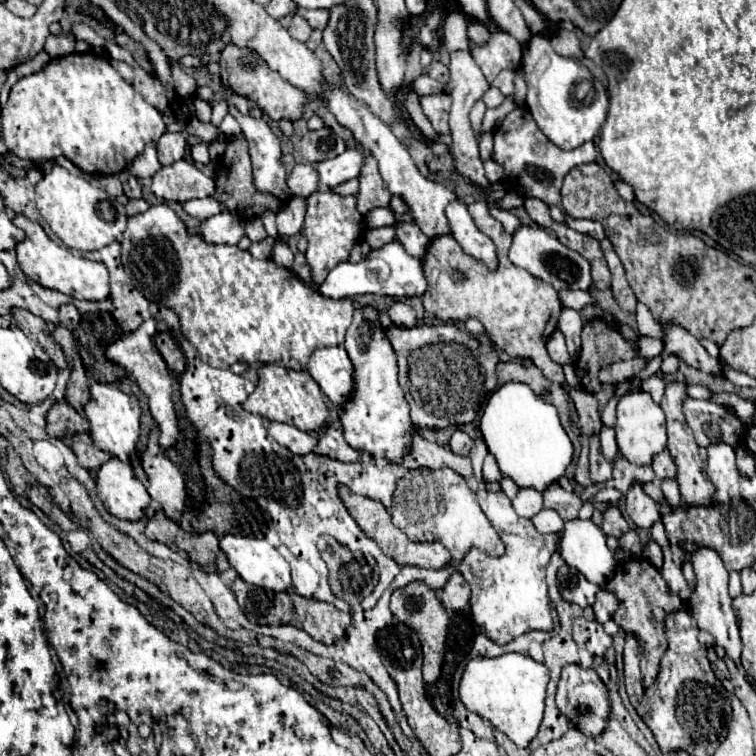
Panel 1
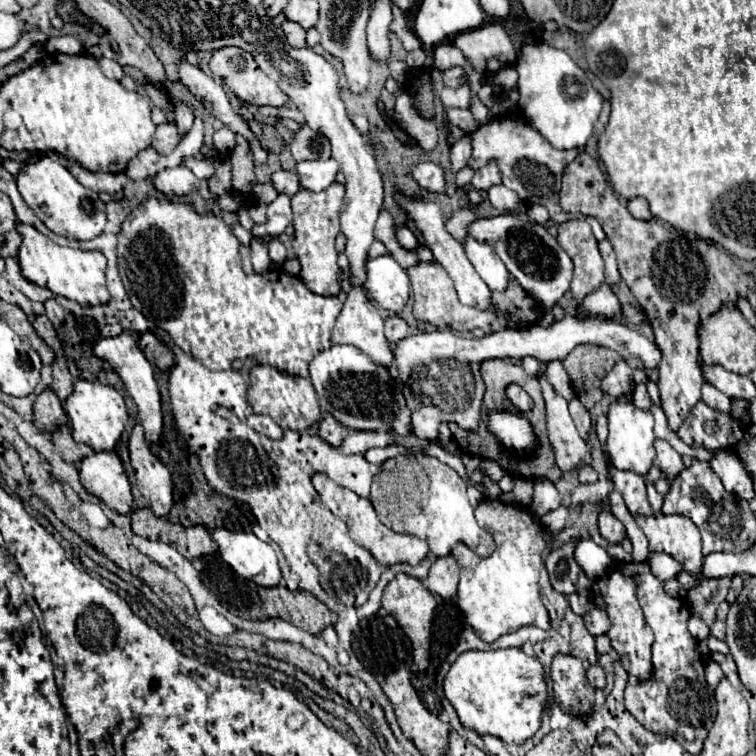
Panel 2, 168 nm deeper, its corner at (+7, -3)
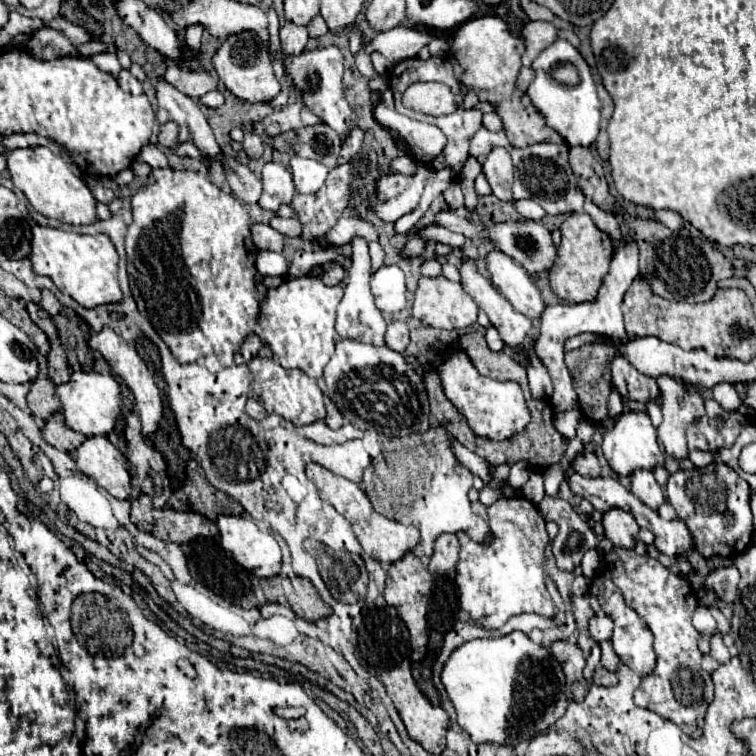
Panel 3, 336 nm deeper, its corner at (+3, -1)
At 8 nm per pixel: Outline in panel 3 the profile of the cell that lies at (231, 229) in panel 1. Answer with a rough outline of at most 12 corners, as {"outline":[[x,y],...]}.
{"outline":[[259,250],[255,266],[261,276],[285,276],[283,254]]}

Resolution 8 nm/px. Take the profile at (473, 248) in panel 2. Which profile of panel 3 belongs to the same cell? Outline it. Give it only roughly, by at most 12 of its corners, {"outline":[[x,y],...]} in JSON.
{"outline":[[487,254],[493,286],[529,318],[545,302],[535,282],[509,256]]}

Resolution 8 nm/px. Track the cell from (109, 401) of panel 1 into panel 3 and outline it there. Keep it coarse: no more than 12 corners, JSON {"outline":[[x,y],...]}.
{"outline":[[73,372],[57,386],[67,426],[113,432],[123,406],[111,374]]}

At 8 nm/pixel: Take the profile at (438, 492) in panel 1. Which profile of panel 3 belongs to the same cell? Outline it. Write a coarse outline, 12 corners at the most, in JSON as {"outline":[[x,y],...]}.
{"outline":[[445,426],[383,442],[373,506],[435,540],[465,532],[487,544],[471,512],[473,474]]}

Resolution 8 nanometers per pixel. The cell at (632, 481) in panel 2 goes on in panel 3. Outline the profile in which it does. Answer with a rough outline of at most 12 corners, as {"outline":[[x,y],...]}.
{"outline":[[633,470],[631,492],[657,510],[663,490],[649,470]]}

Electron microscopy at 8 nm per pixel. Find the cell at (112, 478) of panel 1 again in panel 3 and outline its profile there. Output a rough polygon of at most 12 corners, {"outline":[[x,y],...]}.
{"outline":[[107,436],[77,448],[77,470],[129,500],[125,456]]}

